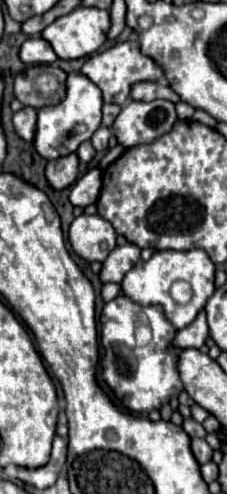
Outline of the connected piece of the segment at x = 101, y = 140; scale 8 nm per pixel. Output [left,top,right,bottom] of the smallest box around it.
[90,126,112,152]

